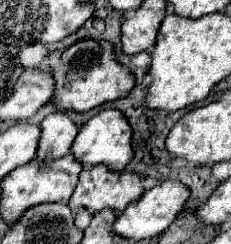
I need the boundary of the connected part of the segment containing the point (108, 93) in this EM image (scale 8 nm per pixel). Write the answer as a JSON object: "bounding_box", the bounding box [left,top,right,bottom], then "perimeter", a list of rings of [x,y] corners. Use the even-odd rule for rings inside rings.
{"bounding_box":[41,39,135,111],"perimeter":[[[81,39],[69,49],[61,51],[57,55],[51,53],[41,61],[41,69],[51,69],[53,77],[57,81],[55,89],[55,105],[59,109],[73,109],[73,111],[89,111],[93,107],[99,107],[107,101],[115,101],[121,97],[127,97],[135,87],[133,73],[117,61],[115,47],[109,41],[95,41],[95,39]]]}

